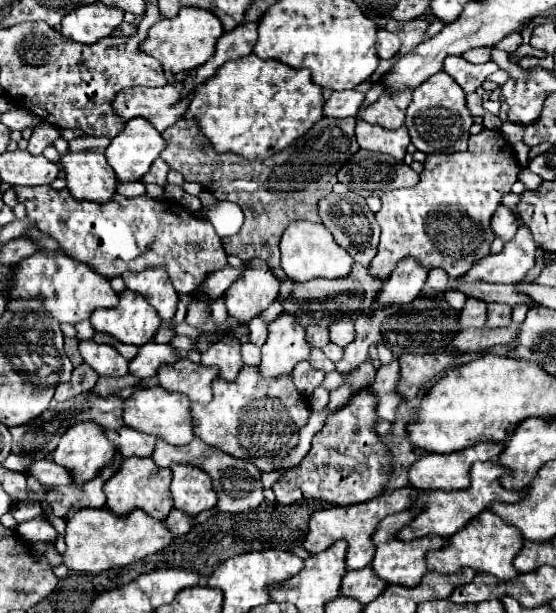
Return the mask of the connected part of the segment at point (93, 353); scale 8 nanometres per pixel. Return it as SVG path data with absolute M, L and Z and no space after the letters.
M87 339L79 343L79 353L99 377L123 377L129 373L129 361L121 357L121 353L113 345L103 345Z

